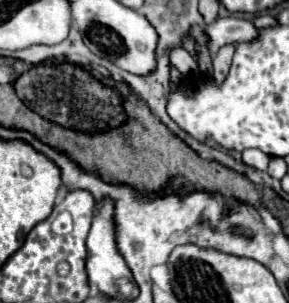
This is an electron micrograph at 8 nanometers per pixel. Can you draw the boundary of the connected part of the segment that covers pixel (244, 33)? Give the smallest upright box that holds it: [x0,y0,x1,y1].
[204,16,258,54]

